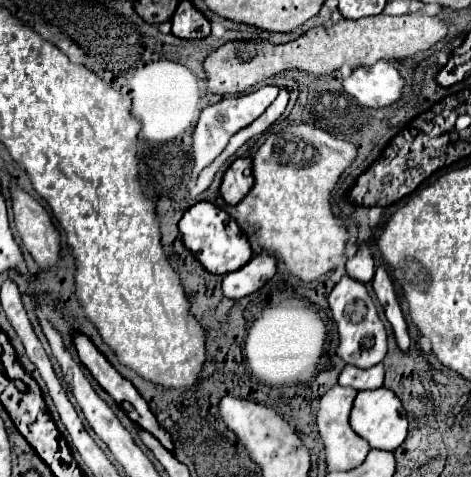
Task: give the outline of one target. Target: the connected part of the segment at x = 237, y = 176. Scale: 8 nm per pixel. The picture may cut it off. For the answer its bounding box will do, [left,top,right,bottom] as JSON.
[220,158,254,204]

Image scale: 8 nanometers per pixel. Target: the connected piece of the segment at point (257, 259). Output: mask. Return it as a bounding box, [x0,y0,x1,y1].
[222,256,276,300]

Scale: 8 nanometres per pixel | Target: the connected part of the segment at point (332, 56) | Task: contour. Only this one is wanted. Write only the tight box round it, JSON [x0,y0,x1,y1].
[204,12,448,94]

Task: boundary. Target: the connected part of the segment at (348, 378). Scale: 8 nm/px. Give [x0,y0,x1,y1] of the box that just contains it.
[338,364,384,390]

